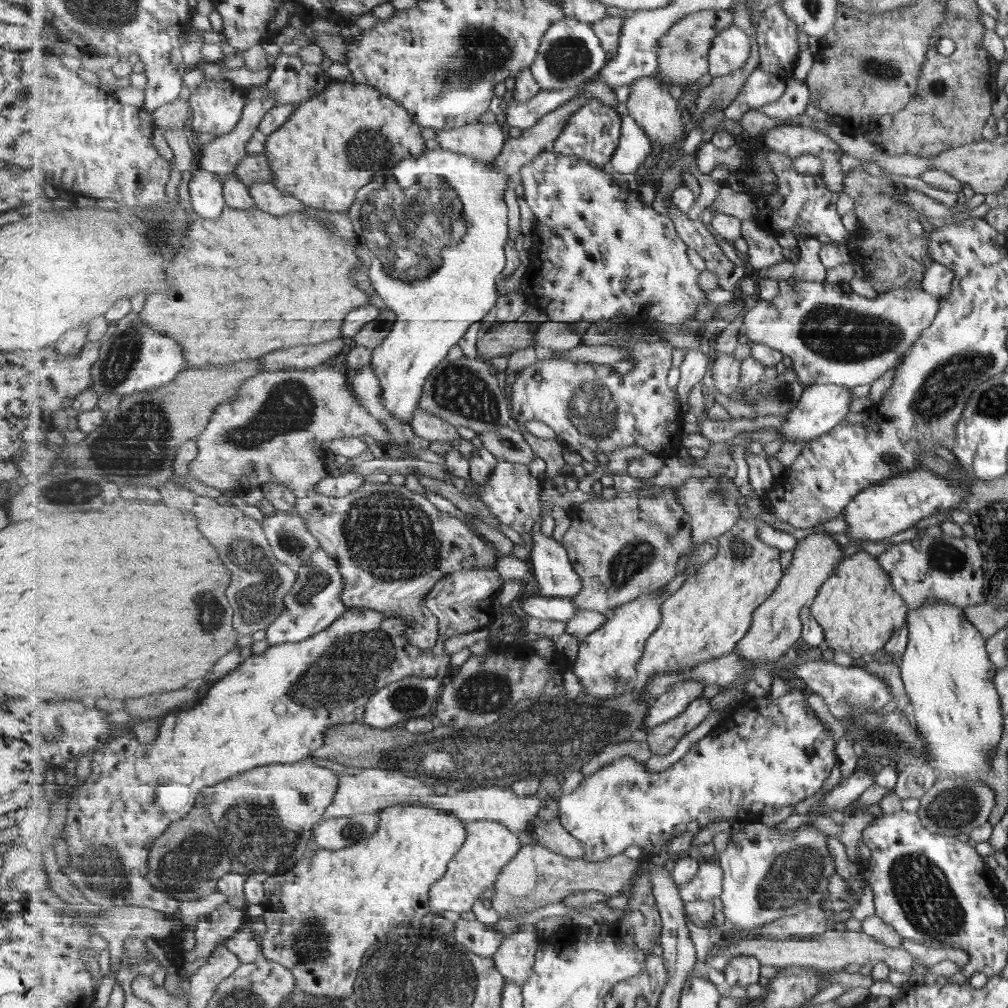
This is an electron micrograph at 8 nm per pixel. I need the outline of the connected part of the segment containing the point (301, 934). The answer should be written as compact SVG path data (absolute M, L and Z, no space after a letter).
M389 806L383 808L379 812L381 822L377 832L371 838L363 838L355 846L347 846L341 850L327 850L319 848L317 852L309 850L303 860L299 860L295 868L291 868L289 872L281 875L264 876L264 887L266 890L266 902L263 905L264 914L263 921L266 924L266 931L260 940L261 951L265 958L270 961L277 962L291 969L296 978L296 986L299 990L311 994L311 996L329 996L333 998L349 998L354 994L354 986L359 976L360 968L363 966L363 961L366 958L367 952L371 946L377 944L379 940L385 939L392 928L407 926L419 922L421 918L425 918L427 914L432 912L430 906L430 890L431 887L439 882L447 872L450 862L459 852L459 849L467 840L466 823L461 822L457 816L439 808L429 808L429 806Z

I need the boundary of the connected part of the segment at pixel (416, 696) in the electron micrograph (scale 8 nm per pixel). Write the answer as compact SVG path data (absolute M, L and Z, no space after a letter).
M415 676L389 684L370 697L363 723L376 729L401 727L407 720L419 718L419 716L425 716L427 712L431 712L433 706L438 702L442 688L443 681L431 677Z

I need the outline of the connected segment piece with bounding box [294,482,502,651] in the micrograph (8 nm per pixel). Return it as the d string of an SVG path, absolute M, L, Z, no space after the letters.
M366 482L344 497L327 497L315 492L308 497L297 498L294 511L305 519L309 531L337 562L337 568L341 570L345 582L341 600L343 604L347 604L346 608L370 609L385 615L404 617L409 626L404 632L409 645L431 651L439 641L440 621L425 605L427 594L447 575L463 570L496 568L502 555L495 545L487 544L463 520L438 510L431 500L425 500L427 504L415 504L417 498L421 498L421 494L417 494L414 487L397 486L395 482Z

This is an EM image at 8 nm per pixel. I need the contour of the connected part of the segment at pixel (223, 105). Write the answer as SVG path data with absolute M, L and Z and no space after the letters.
M215 77L205 79L189 96L192 109L192 126L194 133L208 133L215 138L233 133L241 122L246 106L248 87L239 86L231 81L219 81Z

